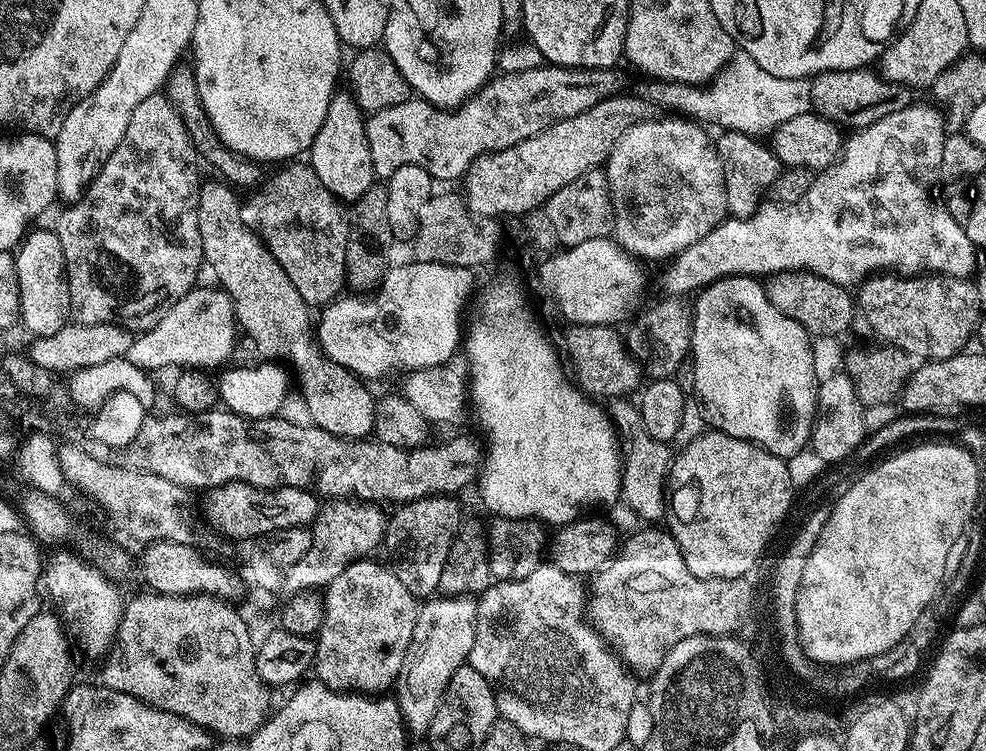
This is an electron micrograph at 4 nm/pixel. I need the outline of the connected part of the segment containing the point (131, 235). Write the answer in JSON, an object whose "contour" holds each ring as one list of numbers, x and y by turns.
{"contour":[[163,91,150,94,150,98,145,100,135,108,134,115,130,117,130,122,126,126,126,134,122,134,122,142,118,142,118,146,114,146,114,154,110,154,110,158,106,158,106,162,102,166,102,170,98,170,96,177,90,182,90,186,82,194,80,200,76,200,72,204,64,208,62,218,56,223,56,234,60,242,62,242,63,253,65,254,65,272,69,284,69,298,71,308,71,319,77,324,121,324,122,327,127,328,133,334,139,334,152,328,160,320,160,315,165,309,171,307,172,304,182,299,192,288,197,287,198,280,196,275,199,274,200,268,204,264,204,251,202,250,202,234,198,234,198,194,200,193,200,185,202,183,202,175,200,176,200,168,202,169,201,161,198,159,196,151,194,150,194,142,190,142,190,134,186,134,186,126,182,126,182,118,178,118,178,110,174,110,174,106,169,102,167,95]]}

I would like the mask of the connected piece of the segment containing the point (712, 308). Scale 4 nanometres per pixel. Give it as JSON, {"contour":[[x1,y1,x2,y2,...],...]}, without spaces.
{"contour":[[724,276,715,280,706,288,700,289,695,297,696,305,691,305,690,317,692,319,692,347,690,349,690,365,692,364,692,384,696,387,694,396,699,401,700,408,707,423,717,432,725,432,734,438,749,440,752,444,759,444,770,454,792,458,795,452,800,452,809,443,809,435,816,415,816,392,818,381,814,372,814,359,811,353,813,337,794,318,786,318,782,310,776,309,766,298,764,284,754,276]]}

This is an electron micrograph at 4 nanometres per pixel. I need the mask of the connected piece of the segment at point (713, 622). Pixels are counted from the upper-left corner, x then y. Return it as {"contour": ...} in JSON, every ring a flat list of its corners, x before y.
{"contour":[[656,526,641,527,641,532,636,532,628,541,621,543,618,548,618,554,613,556,599,572,595,573,594,579,590,584,590,620,601,637,610,645,613,652,616,653,628,666,638,674,640,672,648,672,654,674,658,670,658,666,662,666,662,662,666,658,666,654,674,646,678,646,678,642,682,642,691,636,731,636,739,633,742,626,742,620,745,617,745,609,751,606,754,601,752,588,753,581,743,580,742,578,734,577,732,580,726,578,698,578,694,574,690,574,690,570,686,570,686,562,684,555,680,552,680,547,676,544,676,539,672,537,671,532,661,530]]}

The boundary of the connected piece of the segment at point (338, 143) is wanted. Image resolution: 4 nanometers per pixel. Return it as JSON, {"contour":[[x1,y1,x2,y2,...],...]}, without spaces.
{"contour":[[337,91,329,99,326,118,320,124,318,134,312,139,310,167,314,174,318,174,322,186,326,186,326,190,330,190,330,194,341,202,362,198,362,194,366,194,366,190,370,190,374,182,370,146,366,142,364,129,365,119,365,113,361,112,352,99,351,91]]}

